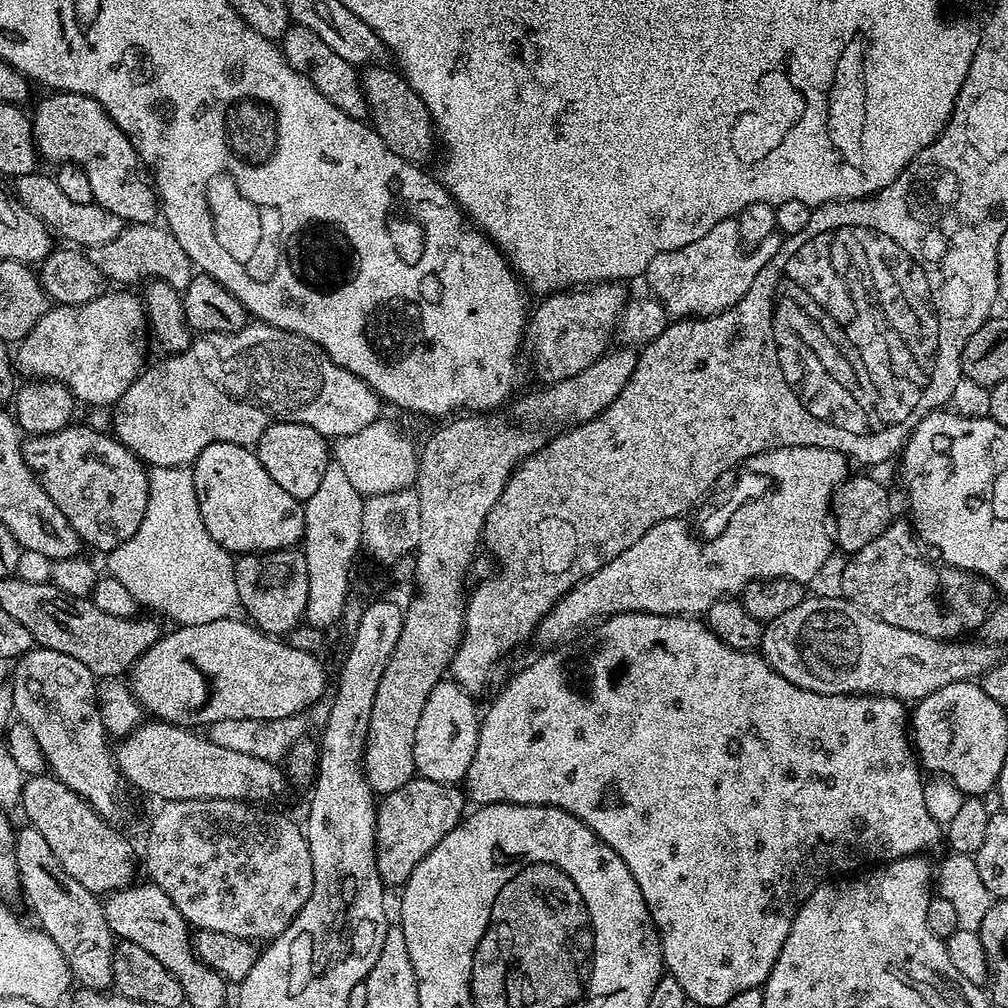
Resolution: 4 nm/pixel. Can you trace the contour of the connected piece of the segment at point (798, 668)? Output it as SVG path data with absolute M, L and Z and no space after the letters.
M806 596L798 606L769 621L765 625L760 652L776 673L782 674L788 682L793 682L800 689L822 693L824 696L890 696L905 702L921 700L934 694L935 690L955 682L977 681L1004 658L1003 649L999 645L978 638L942 641L916 631L897 628L863 611L842 596Z

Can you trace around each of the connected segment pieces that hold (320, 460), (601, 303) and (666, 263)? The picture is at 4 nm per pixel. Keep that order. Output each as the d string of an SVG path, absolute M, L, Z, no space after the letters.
M282 422L270 426L262 434L262 438L254 445L257 458L266 466L266 474L286 490L294 500L305 502L321 485L322 474L330 459L330 444L318 430L301 424Z
M620 282L589 284L566 292L553 292L533 307L526 325L523 343L532 351L532 368L541 385L551 386L559 380L577 376L605 352L616 336L616 324L630 299Z
M735 219L723 220L714 230L702 234L698 242L658 254L650 261L643 279L648 280L647 291L662 302L662 306L672 318L699 318L716 316L722 310L734 306L750 290L758 270L778 254L782 243L781 233L770 234L770 238L745 250L740 243Z

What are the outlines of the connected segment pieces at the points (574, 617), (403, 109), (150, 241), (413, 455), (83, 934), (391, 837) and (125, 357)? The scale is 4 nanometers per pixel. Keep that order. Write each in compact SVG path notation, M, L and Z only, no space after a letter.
M774 448L750 457L746 461L747 471L767 476L772 483L771 489L756 500L738 505L717 537L695 540L683 524L685 521L680 518L663 520L650 526L650 530L646 530L646 534L642 534L642 538L638 538L630 550L622 550L618 558L606 562L606 566L594 574L579 580L544 615L536 627L535 643L540 643L539 647L547 650L579 633L597 618L616 616L619 612L696 618L707 614L714 602L725 599L729 594L743 593L749 584L762 580L792 580L796 584L811 585L811 580L823 570L828 555L834 552L834 532L830 527L832 496L849 475L848 464L849 457L835 452L833 448Z
M368 66L359 73L360 85L368 103L370 123L376 133L402 158L413 162L424 162L432 152L434 125L432 115L418 93L408 85L407 80L395 67Z
M159 223L133 224L121 236L114 238L114 242L89 248L87 253L90 262L98 266L109 281L116 283L117 280L120 286L140 286L150 280L161 280L183 290L190 286L194 275L193 262L186 250L178 246L178 238L174 238L174 234Z
M377 422L366 426L366 430L358 430L358 434L339 437L334 444L334 459L342 466L354 490L362 497L390 494L400 489L407 489L415 481L416 466L418 463L417 445L412 445L396 428L391 428L385 422Z
M30 826L21 827L16 833L16 861L20 871L20 890L23 899L28 899L32 912L36 915L39 927L54 940L62 952L62 957L68 963L68 970L73 981L82 988L108 992L114 985L114 966L112 965L112 952L116 949L117 941L114 939L110 926L106 922L104 905L101 897L96 896L86 886L80 885L66 870L62 870L62 862L54 858L50 845L42 839L42 834Z
M413 778L406 782L406 786L394 790L379 801L376 809L376 866L385 885L402 886L408 881L418 862L422 862L422 858L426 858L426 854L430 854L430 850L434 850L434 846L438 846L438 842L442 842L442 838L446 838L446 834L450 834L450 830L460 823L466 812L464 804L466 796L459 787L421 778Z
M116 290L120 292L105 291L103 296L94 298L94 302L82 302L81 304L56 304L49 307L48 313L34 326L34 330L30 330L30 334L26 334L24 340L19 341L14 348L14 364L21 373L25 372L25 377L35 378L38 380L56 380L59 384L65 384L72 395L76 397L81 405L96 404L92 406L104 406L100 404L109 404L115 406L119 404L122 394L126 394L126 390L130 390L130 386L140 377L142 369L145 367L144 361L144 336L146 340L146 317L144 315L144 301L139 295L131 296L131 291Z

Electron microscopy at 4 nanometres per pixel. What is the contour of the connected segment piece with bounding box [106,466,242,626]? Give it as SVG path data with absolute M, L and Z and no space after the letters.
M153 467L148 472L146 514L138 530L134 530L132 537L107 553L106 560L108 560L107 575L118 578L118 582L122 582L126 590L130 590L132 599L137 605L144 607L145 604L146 607L176 620L172 622L177 625L218 622L222 618L234 620L241 615L233 553L218 546L218 542L210 538L210 530L206 530L206 522L202 522L191 467Z

